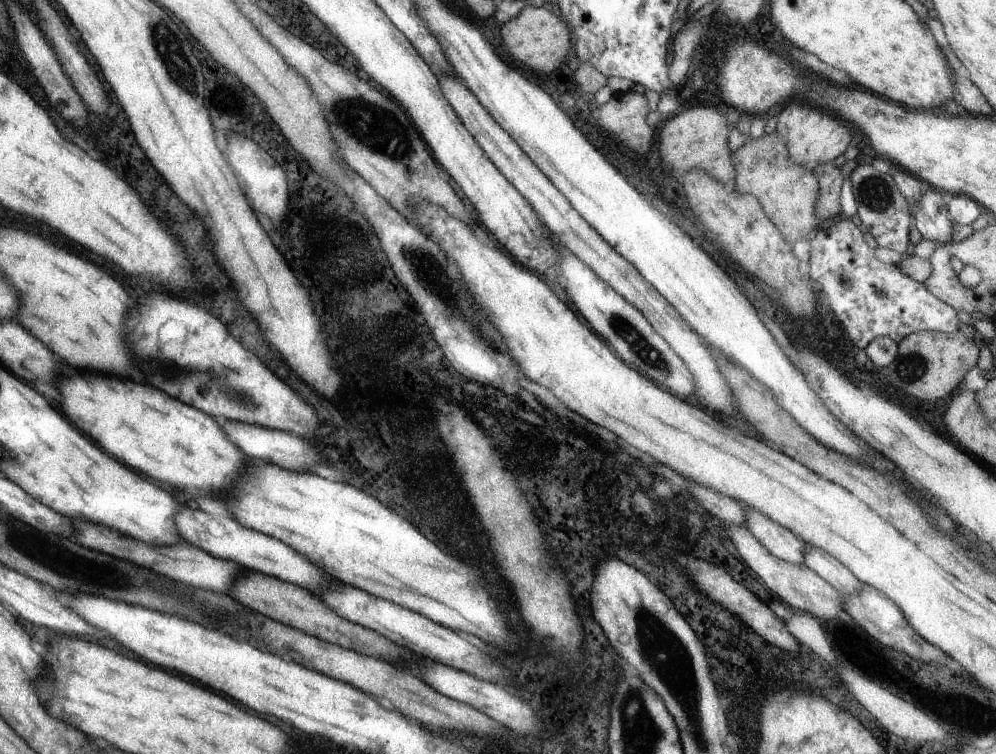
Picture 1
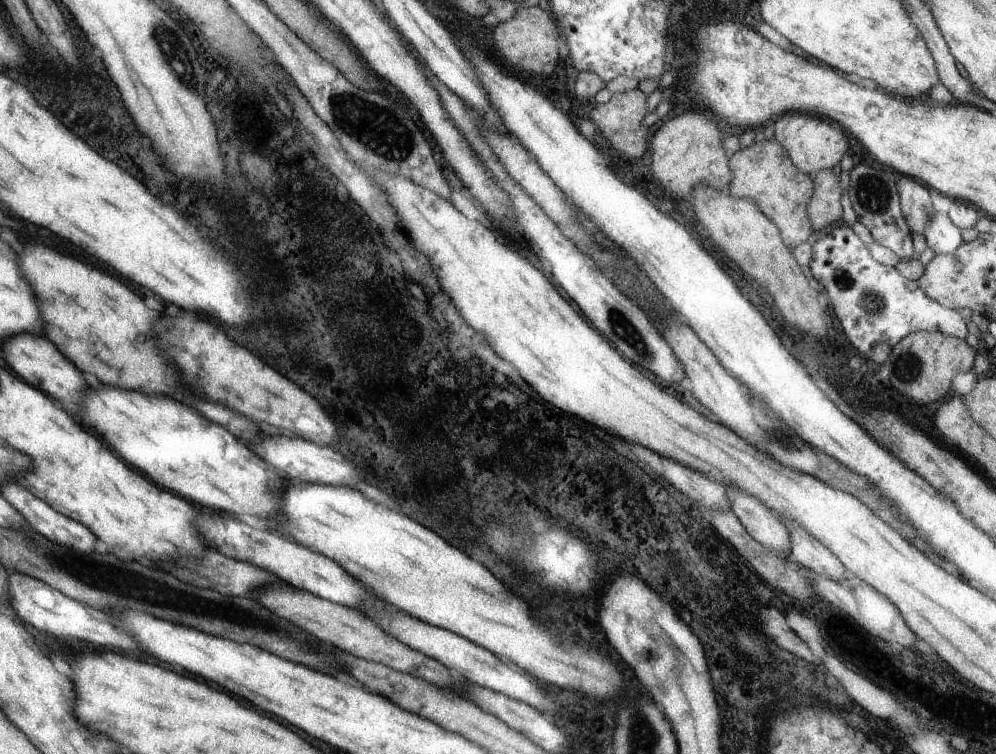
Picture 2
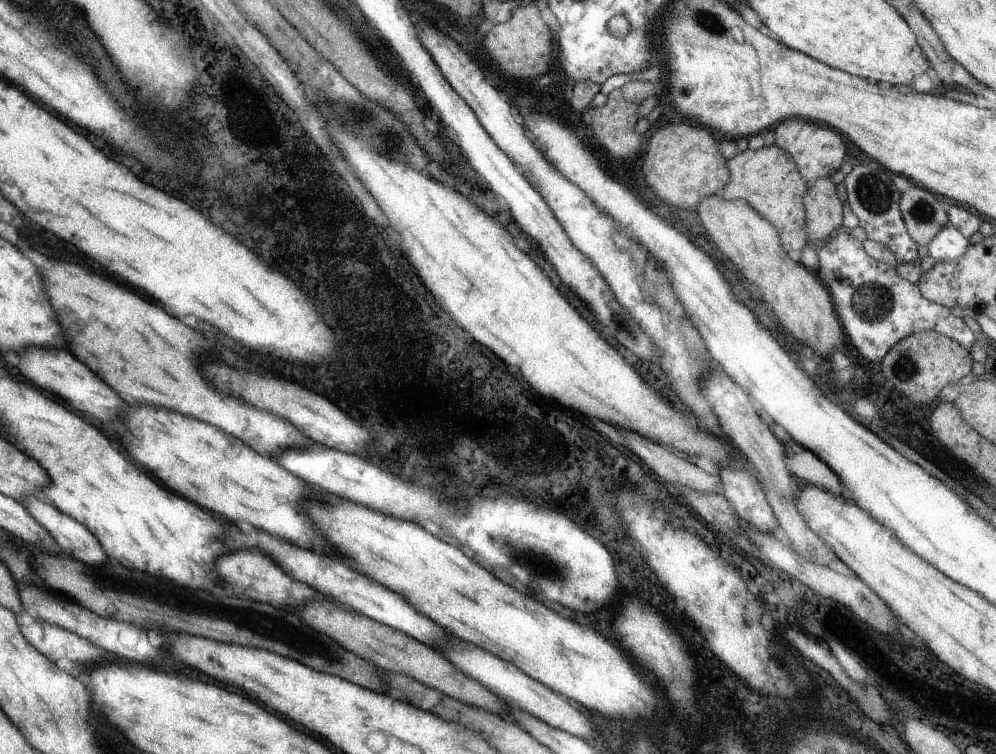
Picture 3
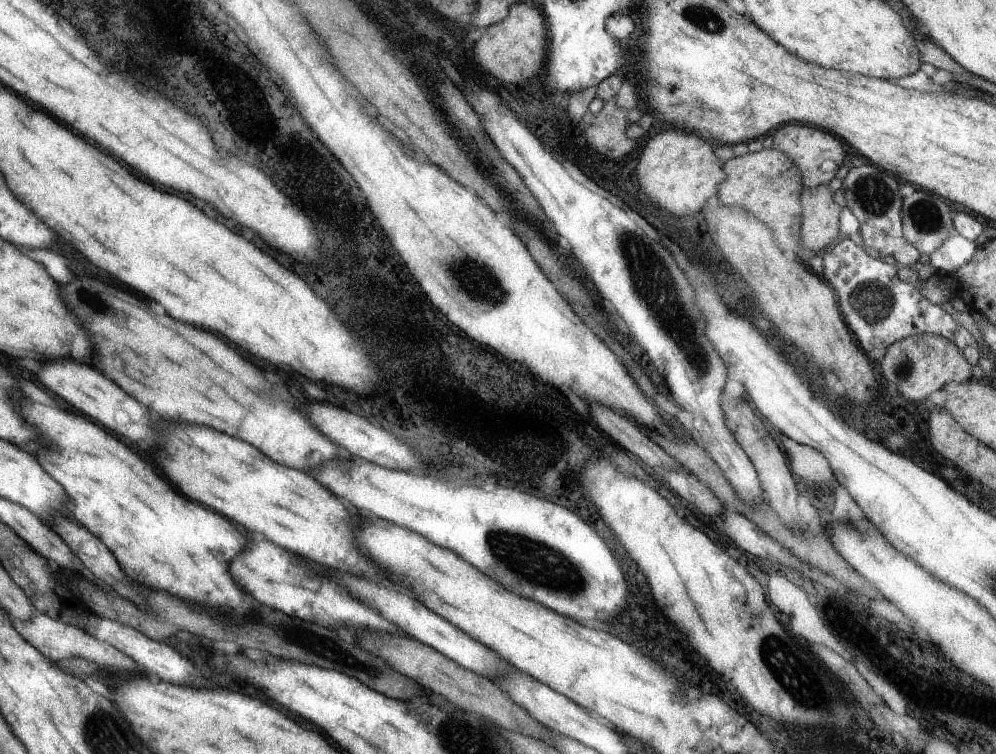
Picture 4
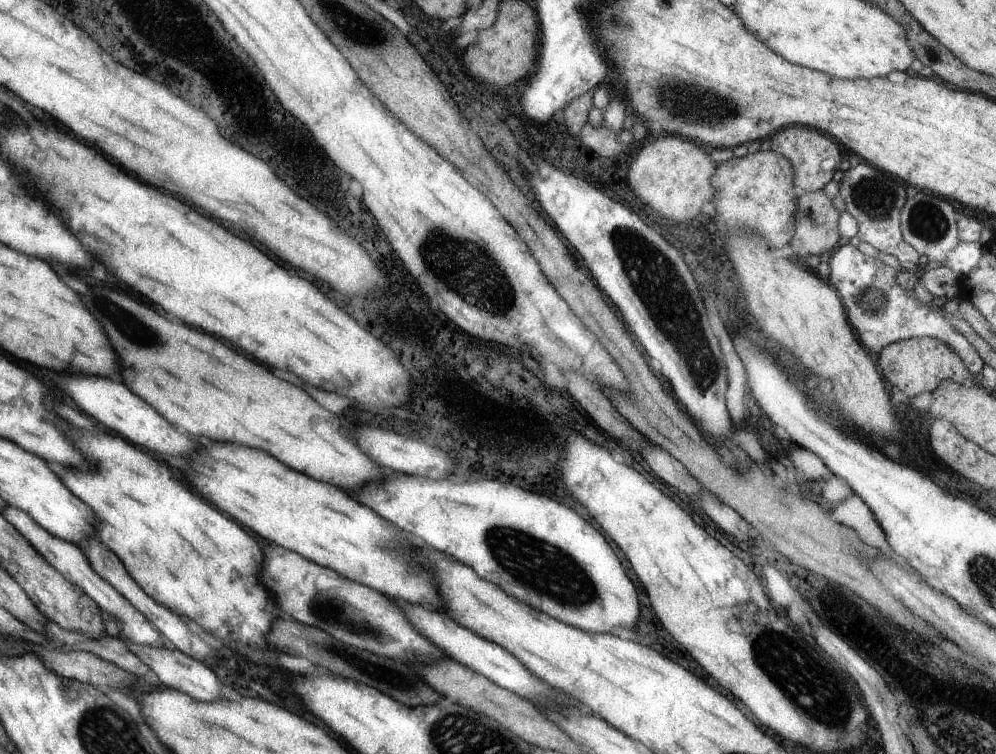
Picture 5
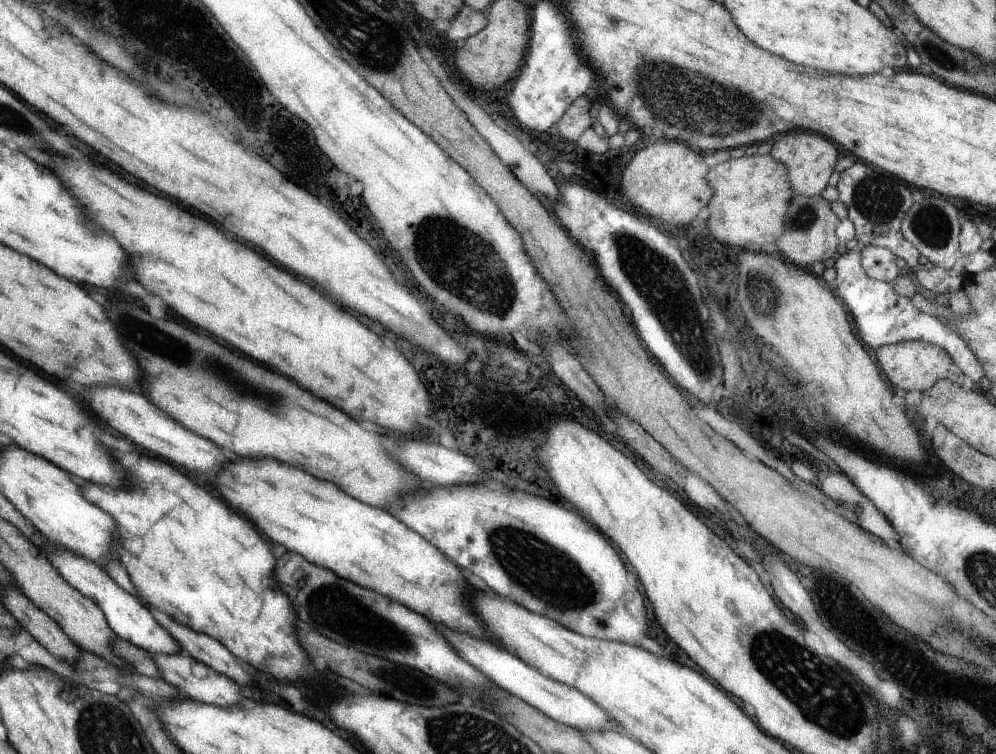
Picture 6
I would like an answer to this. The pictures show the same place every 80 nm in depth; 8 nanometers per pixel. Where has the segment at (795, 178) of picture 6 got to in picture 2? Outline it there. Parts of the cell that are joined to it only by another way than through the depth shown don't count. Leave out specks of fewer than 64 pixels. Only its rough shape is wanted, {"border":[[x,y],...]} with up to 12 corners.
{"border":[[786,113],[774,138],[810,176],[848,150],[838,125]]}

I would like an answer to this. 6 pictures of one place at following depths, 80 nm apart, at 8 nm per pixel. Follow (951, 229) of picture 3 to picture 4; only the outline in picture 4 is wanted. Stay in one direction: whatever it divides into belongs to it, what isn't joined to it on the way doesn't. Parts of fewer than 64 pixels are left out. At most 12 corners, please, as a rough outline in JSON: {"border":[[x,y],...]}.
{"border":[[954,229],[930,255],[936,272],[954,273],[976,252]]}

